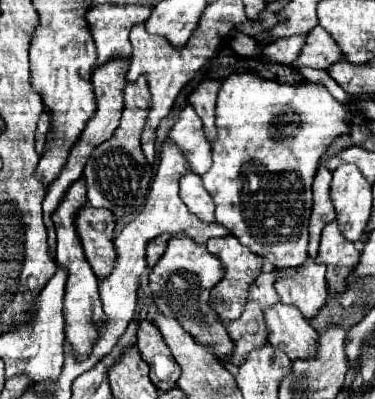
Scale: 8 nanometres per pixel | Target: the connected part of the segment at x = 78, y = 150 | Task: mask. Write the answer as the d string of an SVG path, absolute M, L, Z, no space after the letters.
M116 58L116 60L108 62L108 64L102 64L102 66L96 68L96 72L92 74L92 84L94 84L94 92L96 92L96 114L94 114L92 120L86 124L86 128L84 128L80 140L76 142L76 146L72 148L72 152L70 152L70 156L68 156L68 162L66 162L64 170L62 170L60 176L50 184L50 188L48 188L48 192L46 192L46 198L44 198L44 224L46 224L46 228L48 228L48 244L50 244L50 252L52 252L52 254L56 252L56 234L54 234L54 224L52 224L50 216L52 216L52 212L56 210L56 206L60 204L60 200L62 200L62 196L66 194L68 186L80 178L80 174L82 174L82 170L84 170L84 166L86 166L86 160L88 160L88 156L92 154L92 150L94 150L98 144L106 142L106 140L112 136L112 132L116 130L116 126L118 126L118 122L120 122L120 116L122 116L122 110L124 110L126 70L128 70L128 60Z

